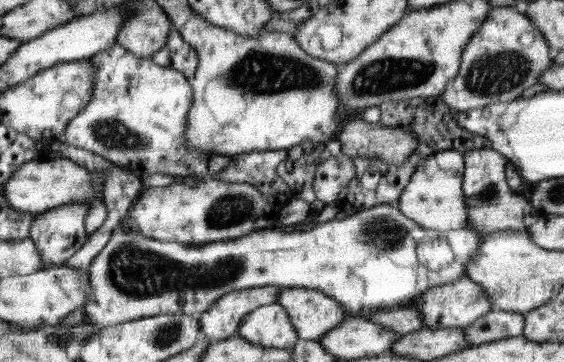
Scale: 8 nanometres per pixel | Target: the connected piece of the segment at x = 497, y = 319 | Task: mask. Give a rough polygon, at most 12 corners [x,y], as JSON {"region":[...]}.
{"region":[[491,310],[463,329],[469,346],[523,335],[525,314]]}

